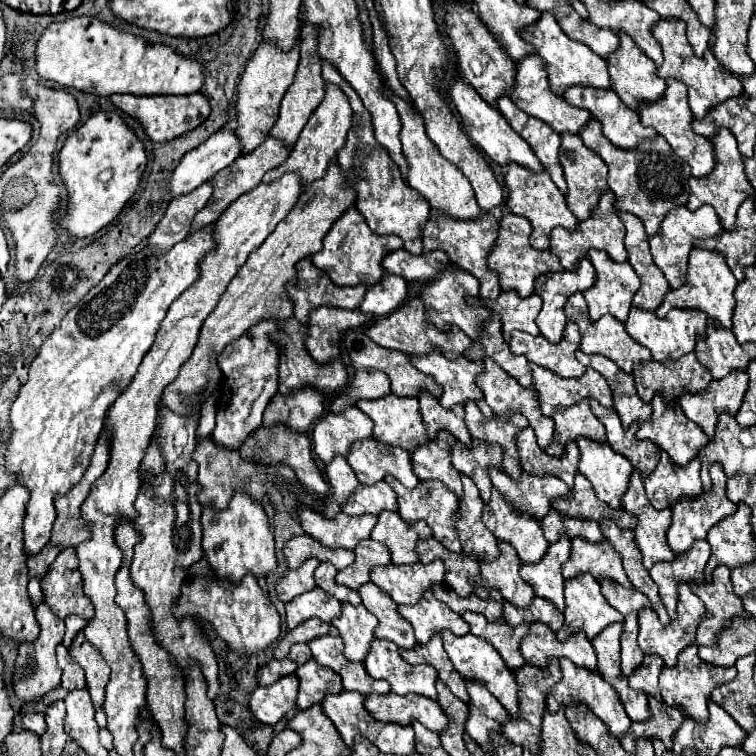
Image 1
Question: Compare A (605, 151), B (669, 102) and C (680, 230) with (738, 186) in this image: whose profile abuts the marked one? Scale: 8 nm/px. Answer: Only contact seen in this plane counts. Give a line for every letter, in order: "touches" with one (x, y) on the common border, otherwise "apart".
A: touches (689, 189)
B: touches (714, 164)
C: touches (708, 205)

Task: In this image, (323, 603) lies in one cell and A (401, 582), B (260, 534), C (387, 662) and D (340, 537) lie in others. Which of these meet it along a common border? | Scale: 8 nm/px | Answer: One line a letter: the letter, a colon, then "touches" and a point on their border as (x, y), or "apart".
A: apart
B: apart
C: apart
D: apart

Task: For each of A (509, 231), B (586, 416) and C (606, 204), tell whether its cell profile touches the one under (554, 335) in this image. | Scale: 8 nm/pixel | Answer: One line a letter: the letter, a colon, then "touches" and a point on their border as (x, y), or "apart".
A: touches (542, 274)
B: apart
C: touches (576, 263)

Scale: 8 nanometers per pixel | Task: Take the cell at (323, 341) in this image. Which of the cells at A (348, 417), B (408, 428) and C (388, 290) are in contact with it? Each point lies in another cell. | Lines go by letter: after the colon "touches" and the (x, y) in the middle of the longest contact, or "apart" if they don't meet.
A: apart
B: apart
C: touches (366, 312)

